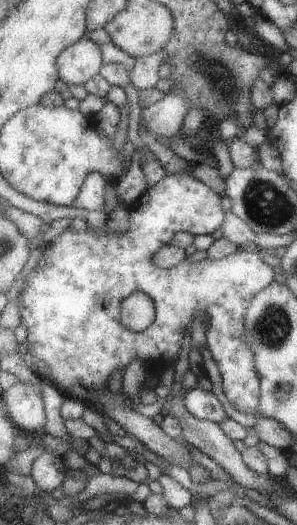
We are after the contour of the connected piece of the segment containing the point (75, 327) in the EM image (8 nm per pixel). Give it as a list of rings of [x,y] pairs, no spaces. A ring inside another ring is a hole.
[[[171,173],[170,175],[164,176],[156,185],[153,185],[149,190],[134,204],[129,208],[130,212],[130,221],[129,228],[124,234],[113,234],[107,231],[107,227],[102,227],[100,229],[95,229],[91,232],[91,229],[85,230],[72,230],[65,229],[61,232],[60,235],[57,235],[51,242],[46,245],[46,255],[41,263],[36,269],[34,265],[30,265],[27,271],[23,274],[24,278],[24,287],[20,292],[20,315],[22,318],[22,323],[26,326],[28,330],[27,335],[27,349],[32,354],[35,361],[37,361],[37,369],[41,370],[46,380],[53,382],[59,389],[63,390],[66,395],[70,395],[72,391],[76,391],[77,387],[105,387],[107,386],[107,380],[113,376],[113,372],[120,371],[121,375],[124,372],[124,368],[127,368],[133,360],[141,360],[143,365],[150,364],[151,370],[153,368],[157,371],[155,376],[157,380],[160,380],[160,376],[163,374],[164,367],[166,364],[169,364],[170,361],[176,361],[181,348],[183,348],[183,340],[185,336],[190,336],[193,332],[193,322],[195,322],[195,316],[201,315],[202,313],[207,314],[211,318],[212,331],[211,336],[208,339],[208,345],[212,352],[215,362],[217,362],[217,367],[219,372],[221,372],[221,382],[222,386],[225,388],[226,397],[231,403],[235,403],[236,407],[239,407],[239,410],[242,410],[246,413],[256,412],[260,404],[260,376],[256,371],[255,366],[255,357],[252,348],[248,345],[246,341],[246,324],[244,320],[246,319],[246,312],[248,311],[251,301],[265,289],[266,286],[269,286],[273,280],[275,280],[275,272],[273,272],[273,267],[269,266],[265,260],[263,260],[263,254],[261,252],[246,252],[239,249],[233,254],[226,256],[222,259],[213,260],[209,257],[204,259],[192,262],[185,259],[183,262],[180,262],[177,266],[161,269],[157,266],[153,266],[152,256],[163,246],[172,241],[178,232],[189,231],[195,236],[197,235],[210,235],[217,230],[221,229],[222,224],[224,223],[225,210],[223,210],[223,200],[221,199],[222,195],[218,192],[215,192],[210,186],[207,186],[202,180],[195,178],[195,175],[191,173]],[[135,291],[146,292],[151,298],[153,298],[154,303],[156,304],[156,317],[155,320],[142,331],[132,331],[123,326],[123,323],[120,321],[121,314],[121,303],[131,296]]]

